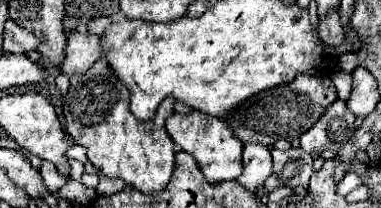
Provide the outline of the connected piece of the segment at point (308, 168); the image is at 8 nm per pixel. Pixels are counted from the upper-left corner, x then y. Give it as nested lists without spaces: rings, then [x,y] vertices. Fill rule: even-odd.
[[[293,146],[285,152],[273,150],[273,174],[267,180],[267,190],[273,190],[281,184],[289,188],[303,186],[307,188],[309,178],[313,176],[313,158],[311,154],[303,152],[299,146]]]

